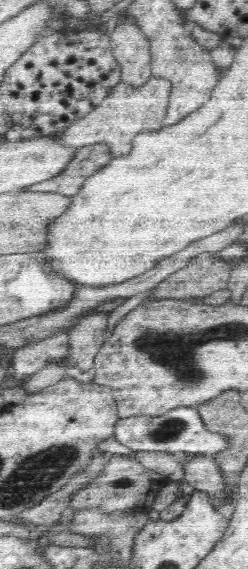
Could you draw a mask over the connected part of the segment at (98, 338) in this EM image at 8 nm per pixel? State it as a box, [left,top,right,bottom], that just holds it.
[61,312,108,371]

